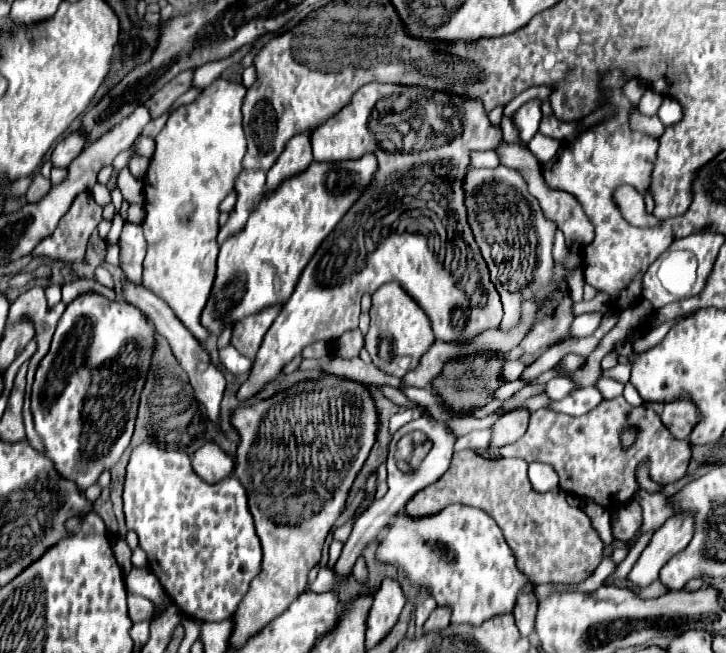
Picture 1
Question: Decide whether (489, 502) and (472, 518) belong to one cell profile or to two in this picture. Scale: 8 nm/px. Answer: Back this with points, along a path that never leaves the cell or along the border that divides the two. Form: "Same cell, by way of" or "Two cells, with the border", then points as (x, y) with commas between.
Two cells, with the border (418, 519), (429, 518), (454, 504), (481, 509), (481, 511), (490, 515), (497, 522), (513, 555)

